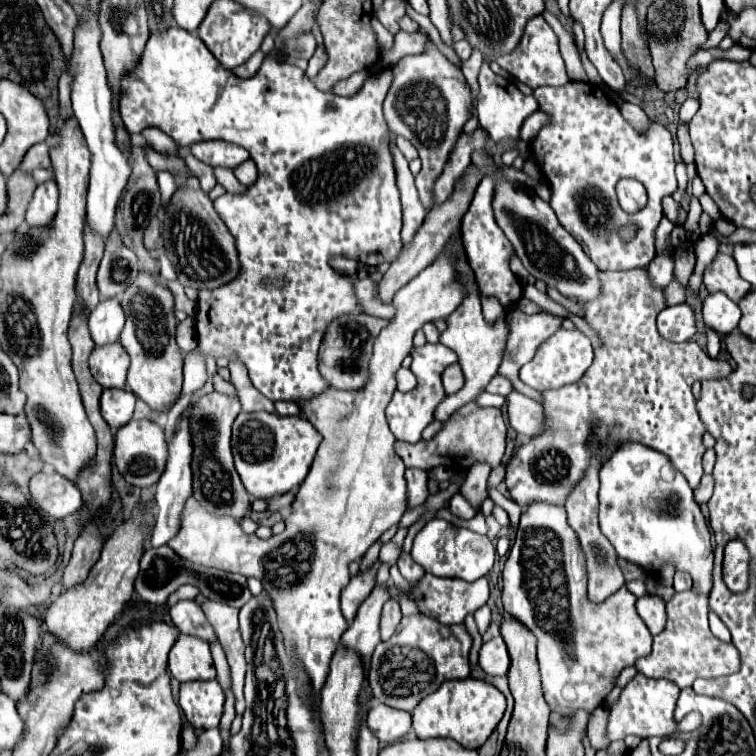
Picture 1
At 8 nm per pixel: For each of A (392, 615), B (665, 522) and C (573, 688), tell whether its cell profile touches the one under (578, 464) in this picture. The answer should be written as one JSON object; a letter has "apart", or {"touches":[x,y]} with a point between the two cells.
{"A":"apart","B":{"touches":[664,455]},"C":{"touches":[544,503]}}

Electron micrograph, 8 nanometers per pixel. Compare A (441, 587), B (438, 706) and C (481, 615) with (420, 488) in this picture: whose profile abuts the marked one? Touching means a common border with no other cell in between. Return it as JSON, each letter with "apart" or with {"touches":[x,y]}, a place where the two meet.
{"A":"apart","B":"apart","C":"apart"}

